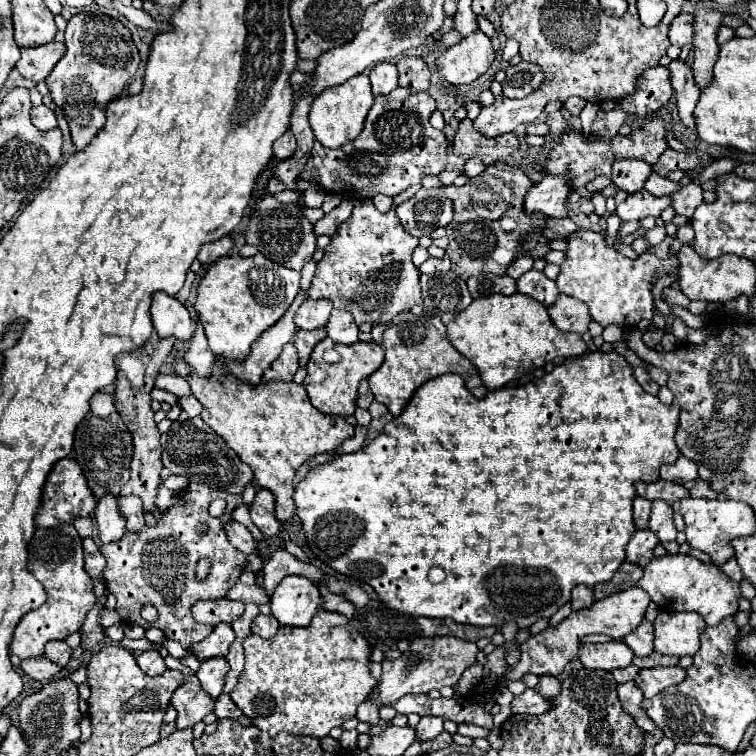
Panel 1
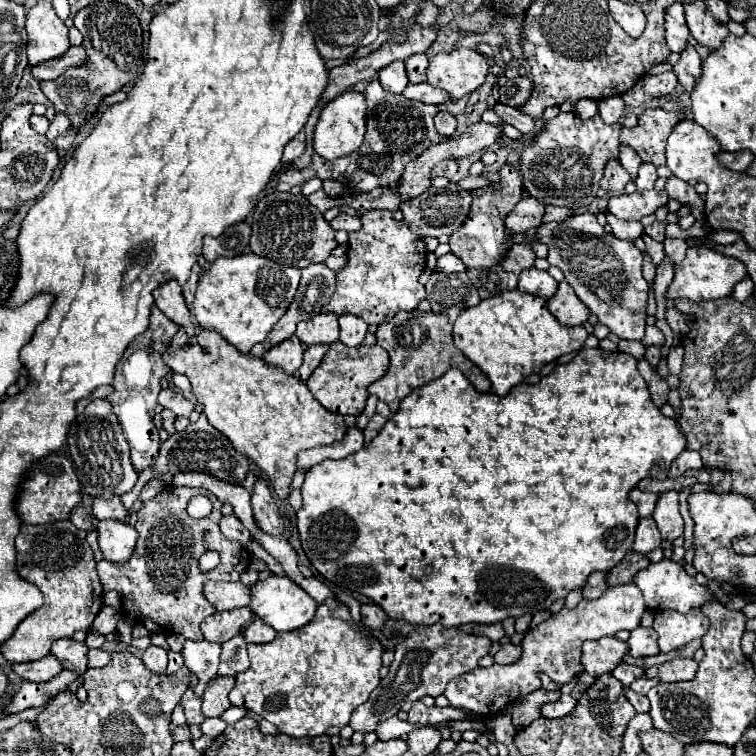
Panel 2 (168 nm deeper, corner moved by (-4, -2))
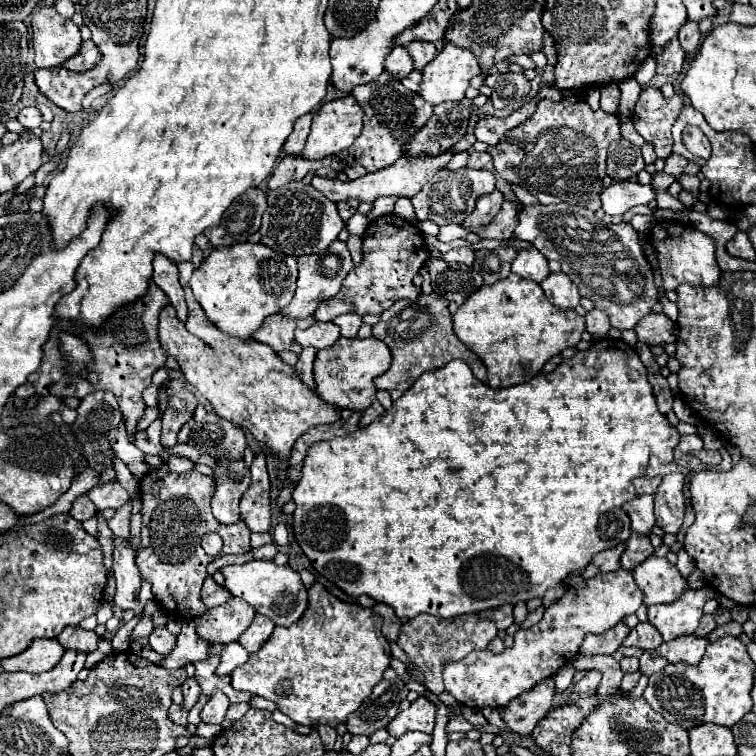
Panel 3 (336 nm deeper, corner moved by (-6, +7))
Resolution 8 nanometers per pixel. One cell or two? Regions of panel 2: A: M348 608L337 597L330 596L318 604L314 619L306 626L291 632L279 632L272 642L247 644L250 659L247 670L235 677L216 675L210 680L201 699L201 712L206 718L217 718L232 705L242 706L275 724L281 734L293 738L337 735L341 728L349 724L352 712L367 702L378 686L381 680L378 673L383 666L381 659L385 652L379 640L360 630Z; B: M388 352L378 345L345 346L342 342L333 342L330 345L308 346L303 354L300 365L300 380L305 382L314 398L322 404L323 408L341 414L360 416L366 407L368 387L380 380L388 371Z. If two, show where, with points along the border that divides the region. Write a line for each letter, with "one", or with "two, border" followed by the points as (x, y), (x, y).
A: two, border (235, 677), (233, 687), (228, 693), (228, 699), (233, 704)
B: two, border (329, 345), (318, 365), (305, 381)

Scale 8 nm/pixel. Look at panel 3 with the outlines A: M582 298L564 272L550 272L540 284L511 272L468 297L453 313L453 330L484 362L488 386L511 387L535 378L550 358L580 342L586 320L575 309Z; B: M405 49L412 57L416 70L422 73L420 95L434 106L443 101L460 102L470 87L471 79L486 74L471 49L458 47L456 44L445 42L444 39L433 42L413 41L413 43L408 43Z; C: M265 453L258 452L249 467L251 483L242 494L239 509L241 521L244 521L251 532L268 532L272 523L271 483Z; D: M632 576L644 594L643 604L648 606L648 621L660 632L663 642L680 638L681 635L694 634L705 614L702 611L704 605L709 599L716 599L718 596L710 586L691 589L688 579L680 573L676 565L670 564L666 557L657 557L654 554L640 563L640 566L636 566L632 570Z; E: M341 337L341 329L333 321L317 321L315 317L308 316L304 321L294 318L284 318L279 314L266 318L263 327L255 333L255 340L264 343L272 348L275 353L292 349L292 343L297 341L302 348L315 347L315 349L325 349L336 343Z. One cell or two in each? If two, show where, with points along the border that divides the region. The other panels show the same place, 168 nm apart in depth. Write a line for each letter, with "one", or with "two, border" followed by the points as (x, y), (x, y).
A: two, border (539, 284), (547, 300), (554, 306), (560, 309), (574, 309)
B: two, border (445, 42), (433, 57), (422, 71)
C: one
D: two, border (690, 589), (686, 590), (675, 600), (650, 604), (648, 606)
E: two, border (315, 322), (297, 329), (294, 332), (295, 340)

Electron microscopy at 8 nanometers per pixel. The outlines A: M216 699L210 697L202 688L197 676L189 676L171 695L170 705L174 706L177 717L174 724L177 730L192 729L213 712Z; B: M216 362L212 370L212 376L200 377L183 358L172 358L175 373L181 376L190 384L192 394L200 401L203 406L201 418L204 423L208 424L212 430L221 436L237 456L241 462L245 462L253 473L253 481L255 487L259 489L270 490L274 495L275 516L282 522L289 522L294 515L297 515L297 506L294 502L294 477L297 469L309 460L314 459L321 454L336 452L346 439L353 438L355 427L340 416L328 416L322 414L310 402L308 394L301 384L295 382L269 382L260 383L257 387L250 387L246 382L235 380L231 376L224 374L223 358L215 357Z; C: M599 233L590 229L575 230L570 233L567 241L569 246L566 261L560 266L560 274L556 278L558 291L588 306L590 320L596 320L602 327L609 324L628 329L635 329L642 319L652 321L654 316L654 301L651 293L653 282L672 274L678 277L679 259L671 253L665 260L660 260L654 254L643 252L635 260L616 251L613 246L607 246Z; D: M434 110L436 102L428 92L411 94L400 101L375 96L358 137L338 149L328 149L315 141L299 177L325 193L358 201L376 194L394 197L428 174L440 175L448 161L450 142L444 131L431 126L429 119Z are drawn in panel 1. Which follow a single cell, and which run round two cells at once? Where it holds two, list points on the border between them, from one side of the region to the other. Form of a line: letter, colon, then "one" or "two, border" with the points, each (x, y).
A: one
B: one
C: one
D: one

